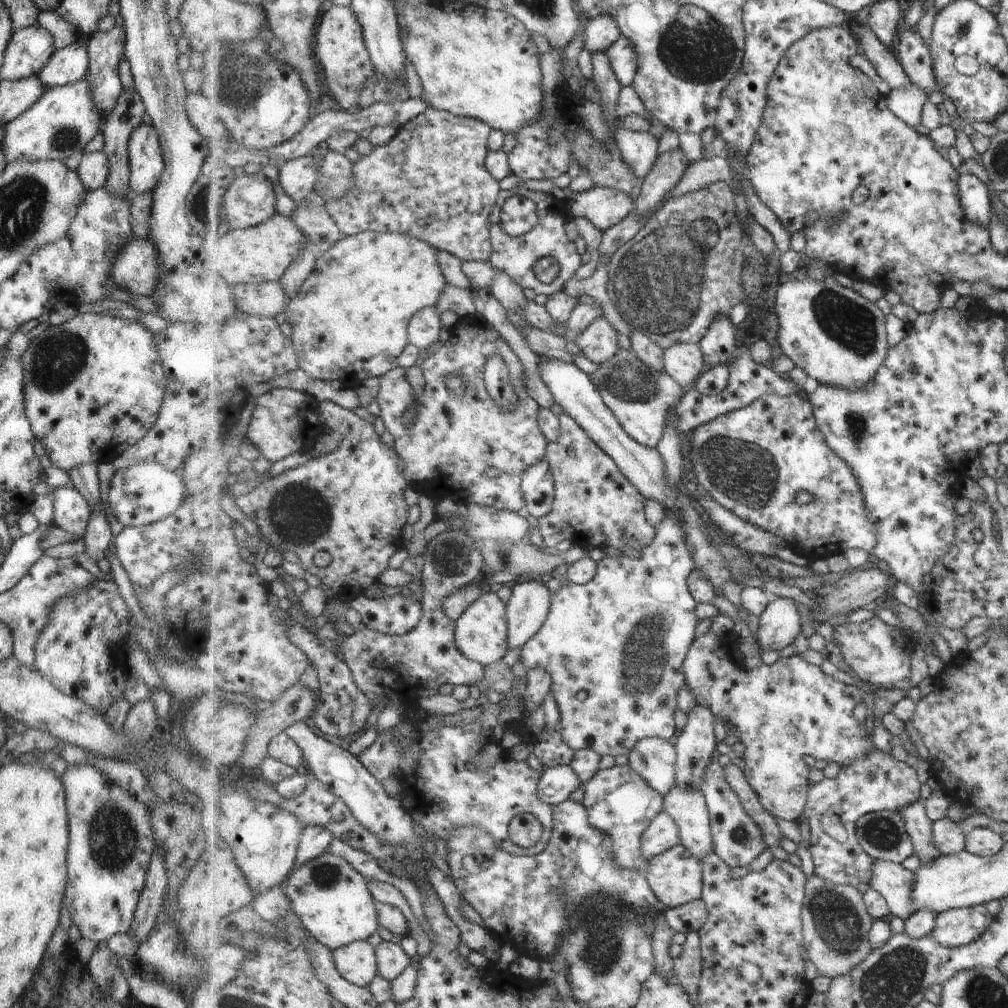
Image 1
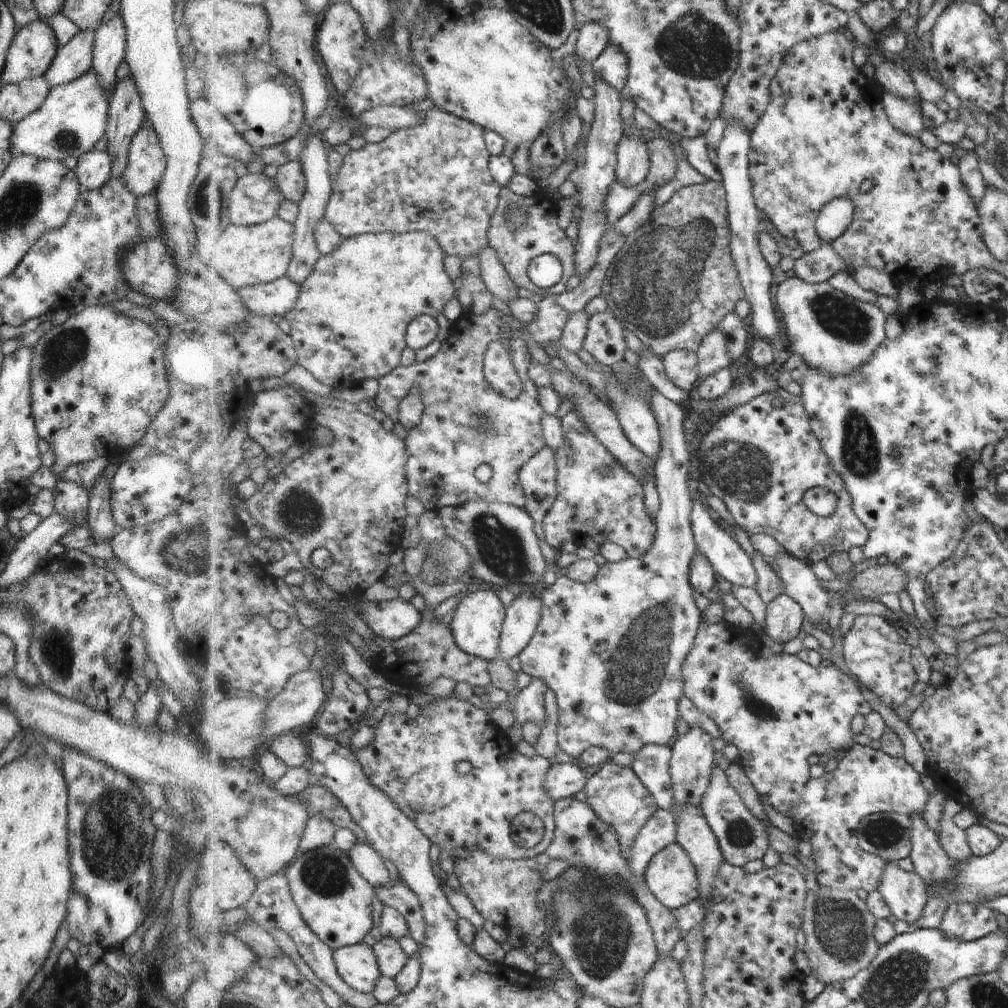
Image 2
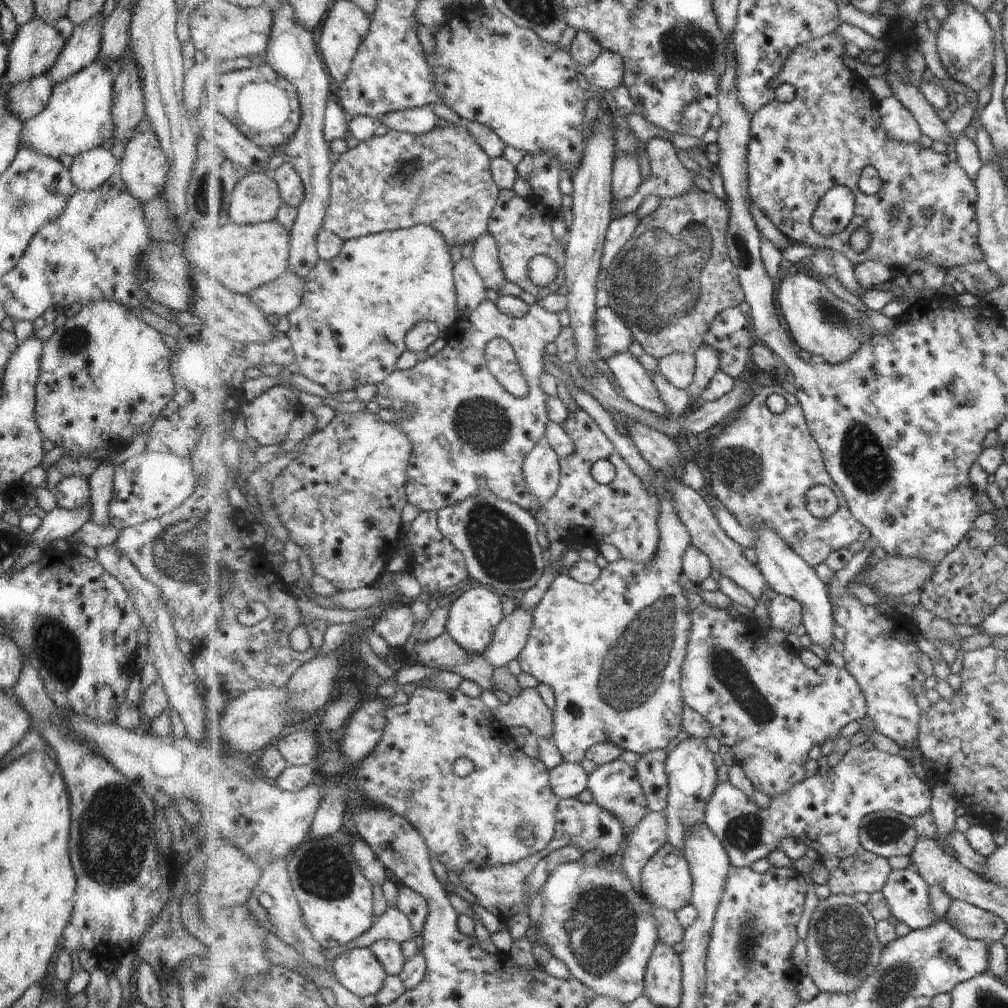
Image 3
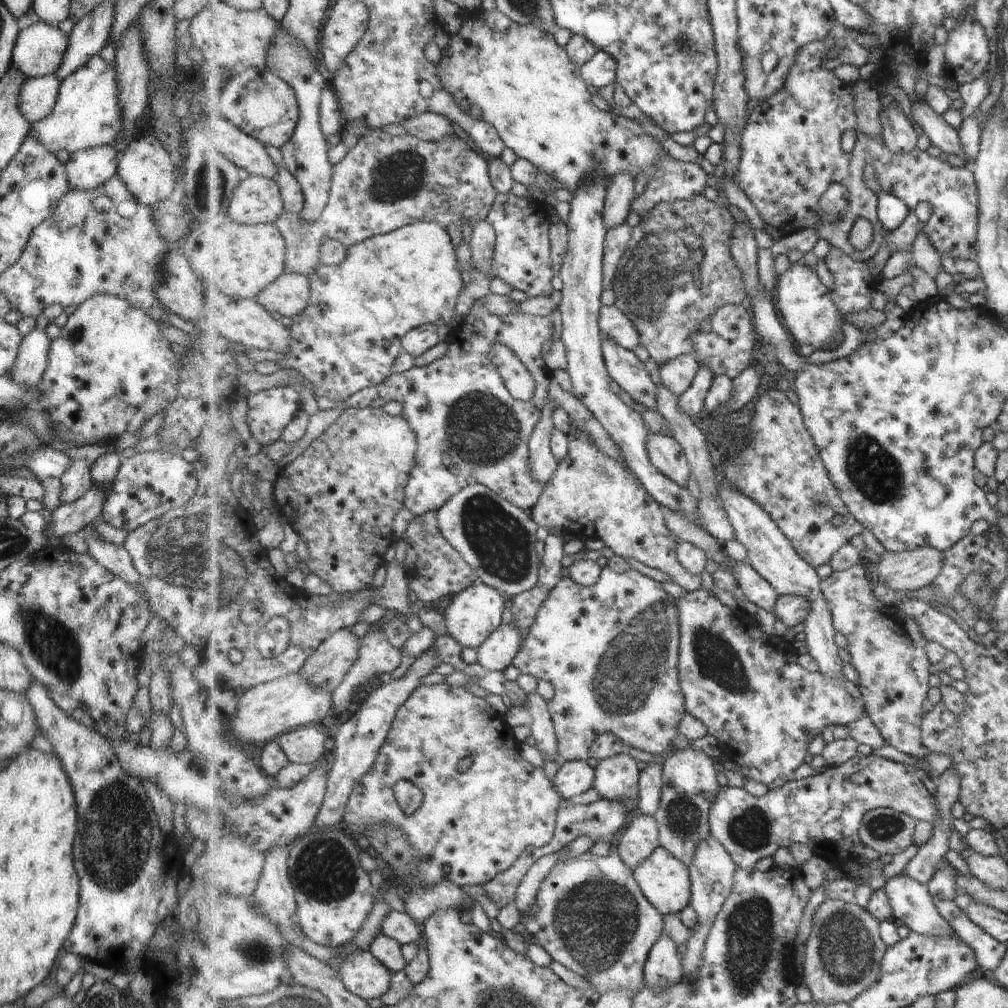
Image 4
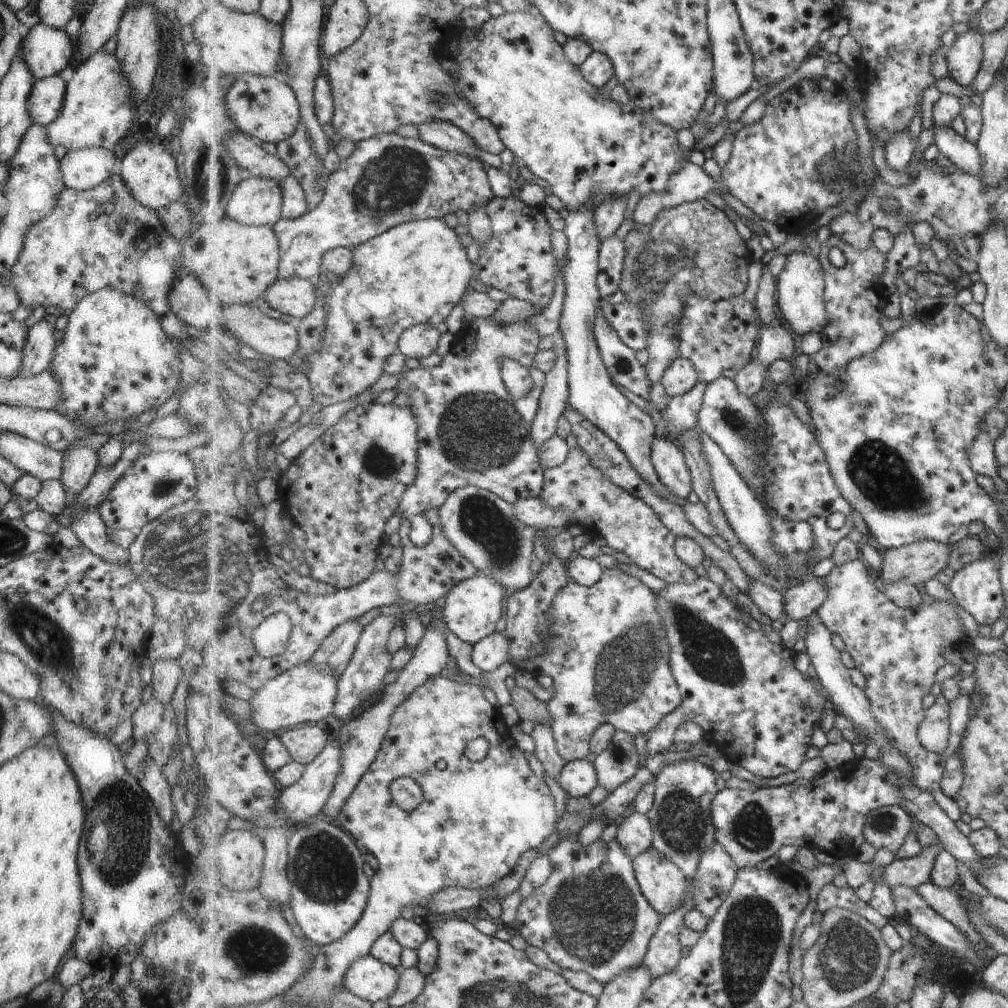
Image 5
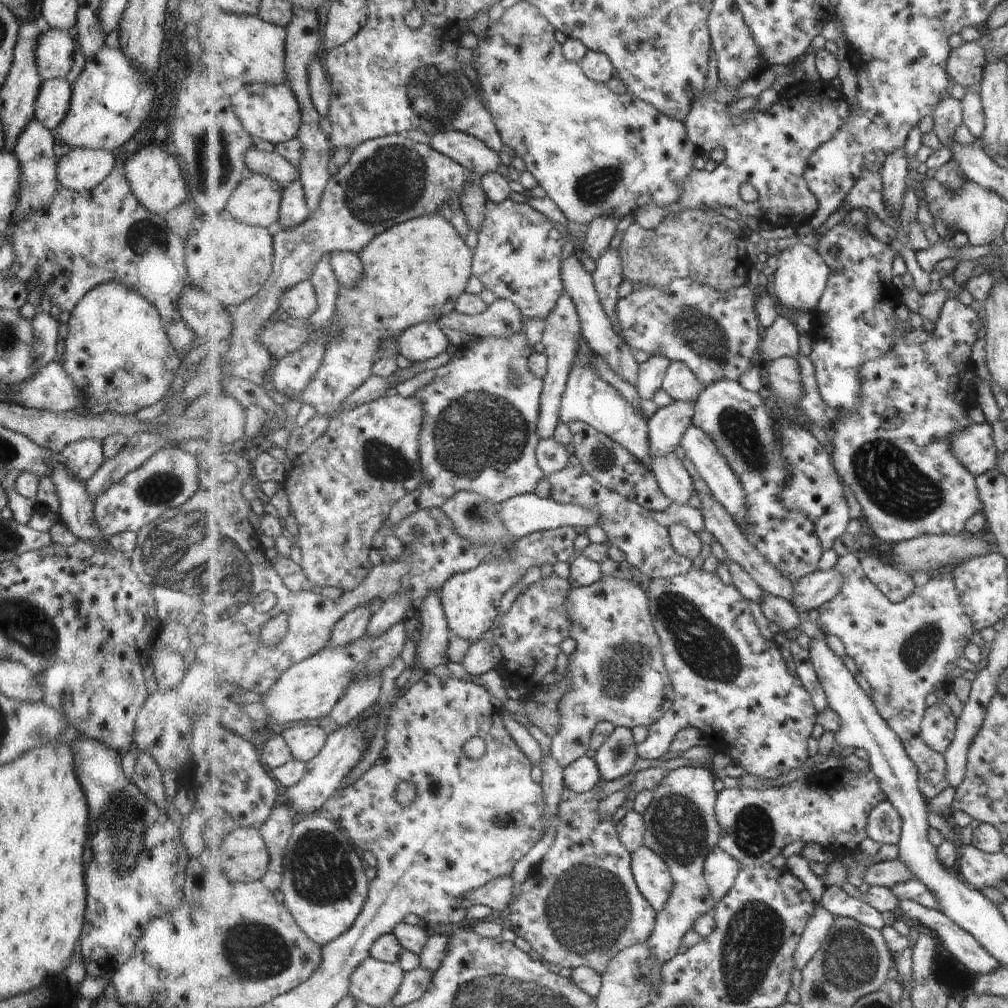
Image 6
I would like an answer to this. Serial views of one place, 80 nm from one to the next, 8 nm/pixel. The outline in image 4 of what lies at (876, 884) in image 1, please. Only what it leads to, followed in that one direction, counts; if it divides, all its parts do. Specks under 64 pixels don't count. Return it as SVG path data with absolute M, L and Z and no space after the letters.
M901 872L888 880L886 893L890 898L894 916L911 931L941 935L957 935L943 918L927 886Z

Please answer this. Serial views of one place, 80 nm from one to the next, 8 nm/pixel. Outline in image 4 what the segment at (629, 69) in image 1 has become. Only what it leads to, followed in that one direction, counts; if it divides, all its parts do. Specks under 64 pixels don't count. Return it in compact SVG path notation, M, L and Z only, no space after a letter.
M599 51L580 67L580 74L589 86L605 88L618 80L618 60L607 51Z

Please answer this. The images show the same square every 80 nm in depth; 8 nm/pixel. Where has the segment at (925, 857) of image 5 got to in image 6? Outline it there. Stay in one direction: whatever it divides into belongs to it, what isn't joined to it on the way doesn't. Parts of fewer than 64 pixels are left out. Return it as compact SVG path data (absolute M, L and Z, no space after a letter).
M899 856L892 861L883 861L868 870L865 882L869 885L881 885L892 889L897 885L917 879L916 874L909 870L906 862Z

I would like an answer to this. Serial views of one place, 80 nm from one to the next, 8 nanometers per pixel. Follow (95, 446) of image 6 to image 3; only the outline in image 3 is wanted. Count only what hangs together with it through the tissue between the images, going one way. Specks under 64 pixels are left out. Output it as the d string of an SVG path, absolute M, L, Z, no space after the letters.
M71 475L62 477L54 484L53 496L56 506L62 509L76 509L88 502L90 488L84 476Z

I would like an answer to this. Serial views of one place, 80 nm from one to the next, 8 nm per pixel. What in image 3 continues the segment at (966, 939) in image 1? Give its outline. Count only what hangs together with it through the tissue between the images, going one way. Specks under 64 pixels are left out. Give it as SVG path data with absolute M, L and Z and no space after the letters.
M958 899L952 900L948 920L967 939L989 939L995 942L1002 938L1007 929L997 914Z

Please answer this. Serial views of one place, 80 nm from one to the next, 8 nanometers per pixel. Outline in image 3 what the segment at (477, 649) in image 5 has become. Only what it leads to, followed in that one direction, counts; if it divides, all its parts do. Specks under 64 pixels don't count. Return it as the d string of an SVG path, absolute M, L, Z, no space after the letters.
M516 603L514 611L504 618L495 632L494 642L483 652L485 660L495 669L505 667L513 660L518 661L532 629L533 614Z

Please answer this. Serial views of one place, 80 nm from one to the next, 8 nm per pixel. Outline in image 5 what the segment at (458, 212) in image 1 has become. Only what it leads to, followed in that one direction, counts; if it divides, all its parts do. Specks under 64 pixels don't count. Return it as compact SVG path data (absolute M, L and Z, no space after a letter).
M396 133L382 134L382 136L379 137L359 141L357 144L355 144L354 152L346 159L342 159L338 169L330 174L328 183L326 184L326 189L324 190L324 198L317 208L314 208L311 212L305 213L299 218L290 219L282 216L281 220L273 226L275 232L278 234L280 240L280 250L282 251L279 279L299 277L309 279L310 281L315 280L315 278L319 278L319 276L323 274L324 254L330 250L333 250L334 248L345 247L355 250L364 242L370 241L372 238L378 237L380 234L394 229L396 226L402 225L403 223L422 221L425 219L442 219L445 218L447 214L451 214L451 212L455 213L457 210L463 210L470 215L477 209L483 207L487 208L495 197L496 194L491 188L488 172L486 171L486 165L477 157L470 157L468 154L464 154L462 157L460 157L457 153L441 150L441 148L436 146L431 146L430 144L423 142L420 138L404 138Z

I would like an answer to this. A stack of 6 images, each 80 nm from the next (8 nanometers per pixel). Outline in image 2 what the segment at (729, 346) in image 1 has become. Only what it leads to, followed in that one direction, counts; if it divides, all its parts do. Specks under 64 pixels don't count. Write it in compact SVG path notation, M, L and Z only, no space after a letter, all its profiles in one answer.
M719 327L705 338L701 348L696 353L699 364L698 384L709 376L713 376L715 372L731 367L731 354L729 354L729 346L725 342L727 342L727 338Z

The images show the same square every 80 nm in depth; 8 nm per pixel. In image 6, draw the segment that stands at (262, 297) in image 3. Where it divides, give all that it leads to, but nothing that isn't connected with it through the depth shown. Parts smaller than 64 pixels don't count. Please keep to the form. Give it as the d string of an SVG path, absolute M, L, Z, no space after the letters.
M310 280L290 286L280 296L281 310L285 310L290 318L302 321L316 312L318 302L316 286Z

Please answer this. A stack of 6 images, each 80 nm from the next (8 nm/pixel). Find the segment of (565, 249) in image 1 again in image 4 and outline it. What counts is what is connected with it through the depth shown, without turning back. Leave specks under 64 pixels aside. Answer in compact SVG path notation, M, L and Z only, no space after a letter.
M498 193L498 197L495 199L494 202L494 208L491 209L491 212L489 214L489 217L487 220L493 225L493 228L496 232L496 243L495 243L495 250L494 250L494 263L492 266L492 276L489 277L489 280L496 276L497 278L500 278L501 280L507 282L510 284L513 289L522 290L529 298L533 297L549 297L551 294L553 294L553 290L555 290L558 286L557 282L557 276L555 275L555 272L553 272L553 269L555 269L555 264L553 262L553 258L551 258L551 239L550 239L550 228L551 228L551 220L549 219L549 212L547 211L547 206L545 202L541 201L530 201L529 199L526 199L525 197L517 197L515 194L512 193Z

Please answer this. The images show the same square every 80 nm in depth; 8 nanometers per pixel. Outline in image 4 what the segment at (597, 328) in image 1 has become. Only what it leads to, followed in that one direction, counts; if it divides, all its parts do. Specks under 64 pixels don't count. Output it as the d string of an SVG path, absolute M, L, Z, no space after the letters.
M603 305L600 316L600 331L623 348L635 350L641 345L639 331L632 319L617 305Z

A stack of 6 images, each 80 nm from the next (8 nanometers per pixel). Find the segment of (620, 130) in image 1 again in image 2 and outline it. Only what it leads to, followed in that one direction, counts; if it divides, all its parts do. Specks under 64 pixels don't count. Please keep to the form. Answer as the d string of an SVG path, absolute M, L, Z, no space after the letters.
M625 136L617 146L616 181L627 188L635 188L647 180L649 166L647 139Z

